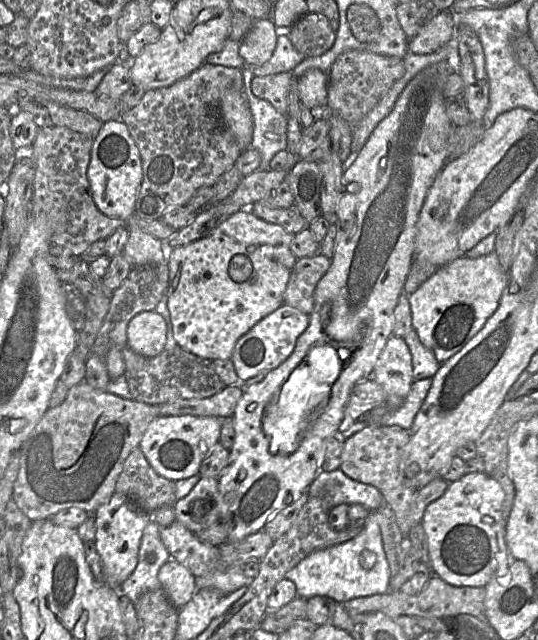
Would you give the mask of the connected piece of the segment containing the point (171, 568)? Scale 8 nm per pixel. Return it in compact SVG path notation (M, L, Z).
M175 560L163 564L157 577L161 588L178 610L192 599L197 590L195 576Z

